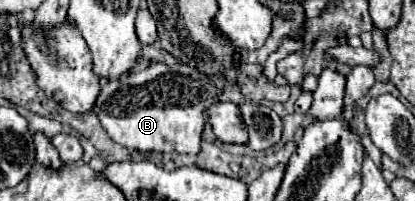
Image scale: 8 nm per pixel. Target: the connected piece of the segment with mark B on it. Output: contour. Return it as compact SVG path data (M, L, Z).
M152 63L144 71L104 83L92 113L100 119L106 133L128 149L138 149L142 153L198 153L206 123L204 109L214 101L216 87L196 67Z

